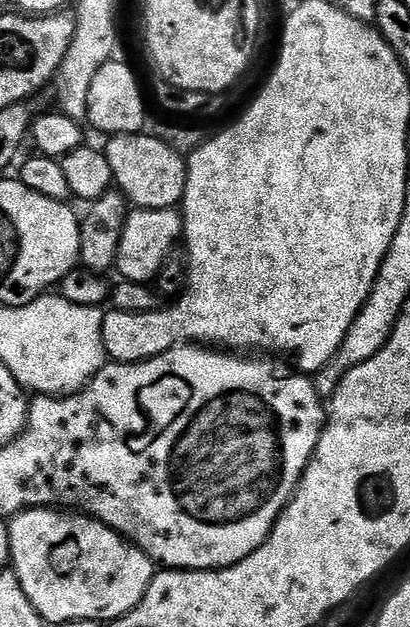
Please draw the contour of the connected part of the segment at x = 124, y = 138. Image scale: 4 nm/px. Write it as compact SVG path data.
M129 132L119 136L110 136L104 144L108 166L112 166L114 184L117 191L126 197L134 208L164 210L178 208L186 193L187 157L181 152L164 146L160 138L148 136L142 132Z

